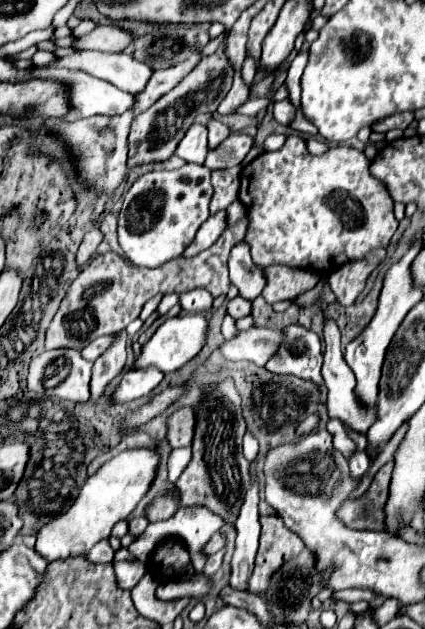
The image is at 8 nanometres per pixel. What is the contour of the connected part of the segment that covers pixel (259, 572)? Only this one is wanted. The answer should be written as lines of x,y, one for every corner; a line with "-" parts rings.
263,515
261,519
261,539
255,559
255,571
249,581
251,593
265,593
271,581
271,575
291,557
303,551
303,541
297,533
289,531
281,517

